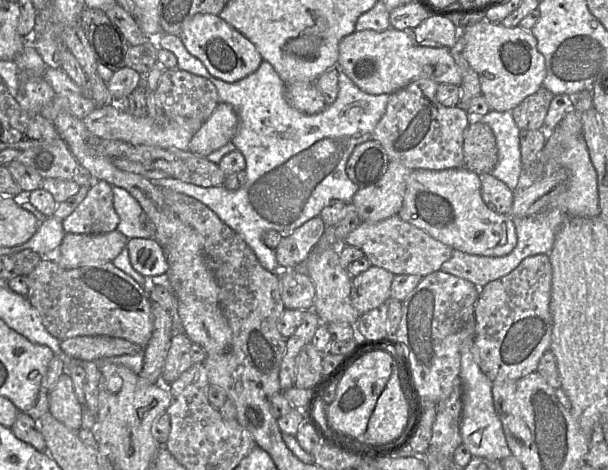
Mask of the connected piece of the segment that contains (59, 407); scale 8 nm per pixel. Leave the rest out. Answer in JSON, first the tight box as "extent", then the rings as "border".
{"extent":[49,374,82,431],"border":[[[62,374],[50,392],[49,412],[67,427],[75,431],[81,428],[82,405],[75,394],[70,375]]]}

